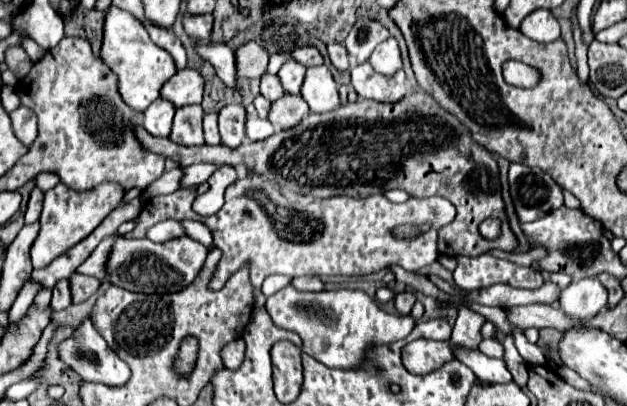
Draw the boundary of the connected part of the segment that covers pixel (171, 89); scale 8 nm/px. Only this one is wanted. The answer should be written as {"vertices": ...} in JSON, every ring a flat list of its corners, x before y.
{"vertices":[[196,69,178,71,160,89,160,95,172,101,176,107,202,103,202,93,204,93,204,79]]}

